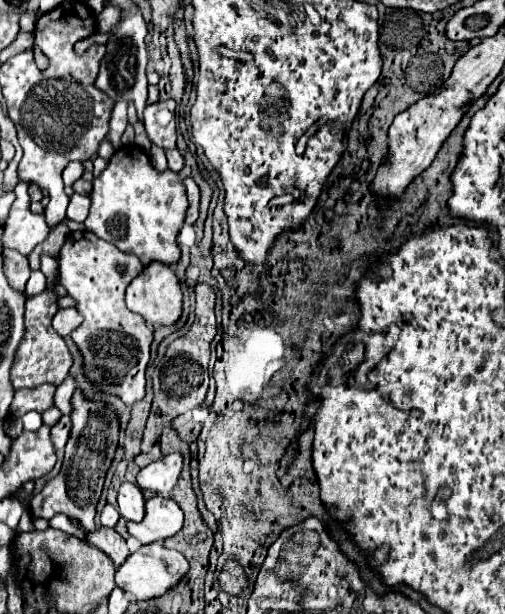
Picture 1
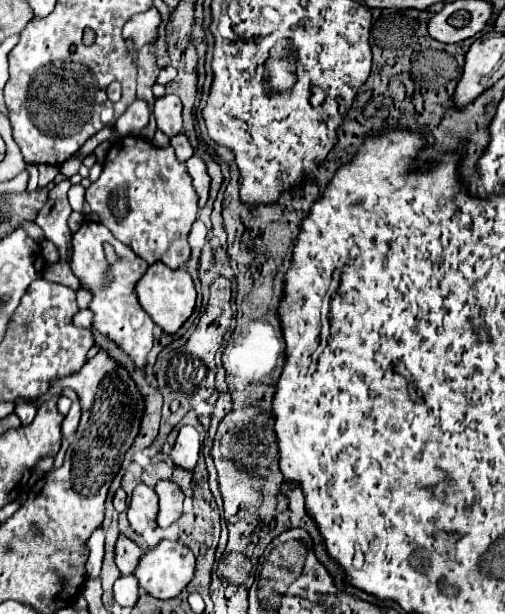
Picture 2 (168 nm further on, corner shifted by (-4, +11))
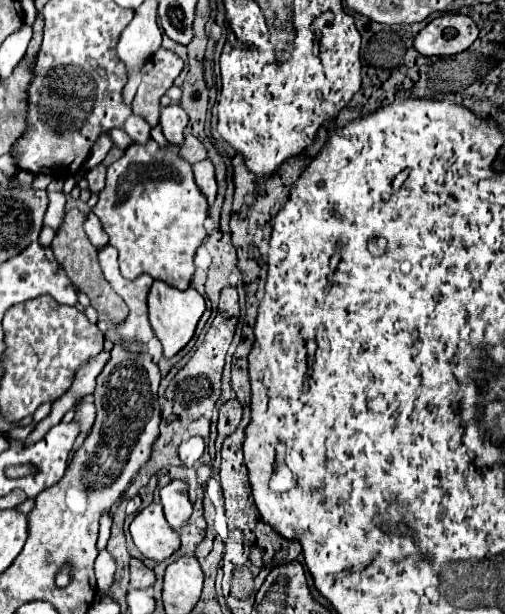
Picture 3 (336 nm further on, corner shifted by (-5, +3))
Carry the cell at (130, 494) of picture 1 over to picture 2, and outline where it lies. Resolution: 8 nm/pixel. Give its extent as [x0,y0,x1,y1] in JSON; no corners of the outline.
[127,483,159,533]

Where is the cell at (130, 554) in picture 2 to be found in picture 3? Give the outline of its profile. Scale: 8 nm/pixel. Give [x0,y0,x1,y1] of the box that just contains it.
[130,559,156,589]

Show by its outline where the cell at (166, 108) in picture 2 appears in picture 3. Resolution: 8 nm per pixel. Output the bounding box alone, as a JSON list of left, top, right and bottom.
[160,103,188,145]

